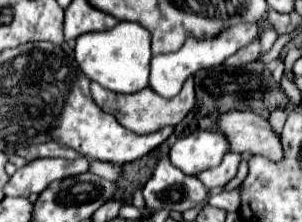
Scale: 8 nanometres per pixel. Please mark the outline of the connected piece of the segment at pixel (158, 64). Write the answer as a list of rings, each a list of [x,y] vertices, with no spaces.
[[[235,25],[235,29],[227,29],[227,33],[219,33],[219,37],[209,37],[209,39],[187,37],[187,41],[183,43],[183,47],[179,51],[153,55],[149,85],[163,97],[175,97],[181,91],[181,85],[187,77],[191,77],[199,69],[209,69],[221,65],[225,57],[237,53],[243,45],[249,45],[251,41],[255,41],[257,35],[259,35],[257,25]]]

